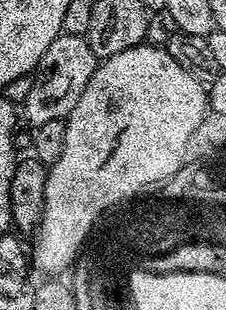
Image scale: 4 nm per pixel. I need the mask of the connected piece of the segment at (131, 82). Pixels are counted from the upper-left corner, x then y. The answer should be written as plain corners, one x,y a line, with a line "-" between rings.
142,44
102,59
95,67
93,80
85,84
81,100
77,100
73,112
65,119
63,151
47,172
45,208
33,234
34,265
39,265
47,276
62,275
66,266
67,269
74,267
79,258
75,247
100,210
114,201
129,202
127,194
135,194
135,190
143,190
143,186
151,186
151,182
159,182
159,178
167,178
167,174
174,170
173,164
180,163
177,156
183,154
189,138
197,132
197,126
208,111
204,83
177,64
164,47

